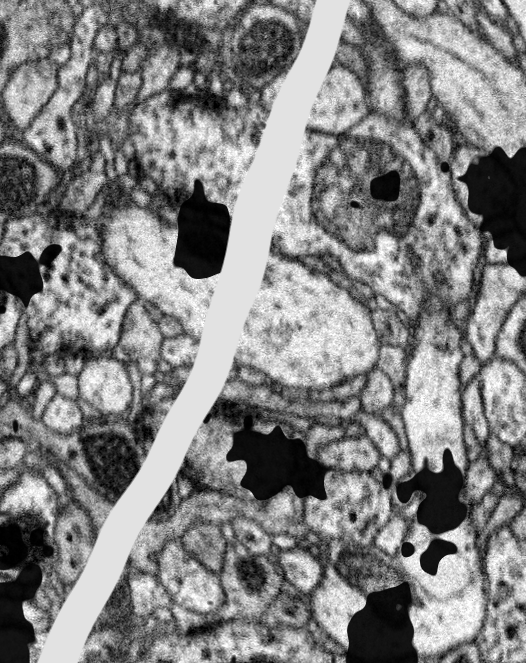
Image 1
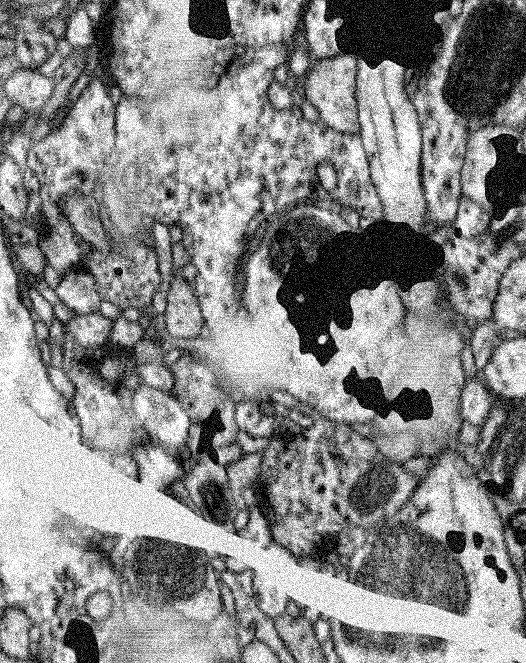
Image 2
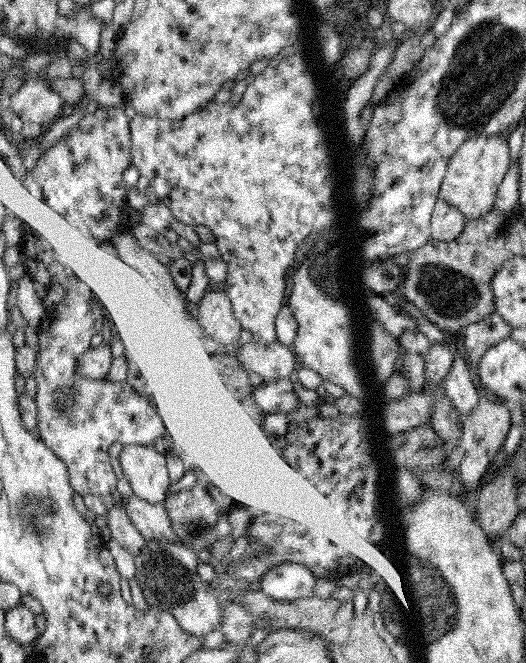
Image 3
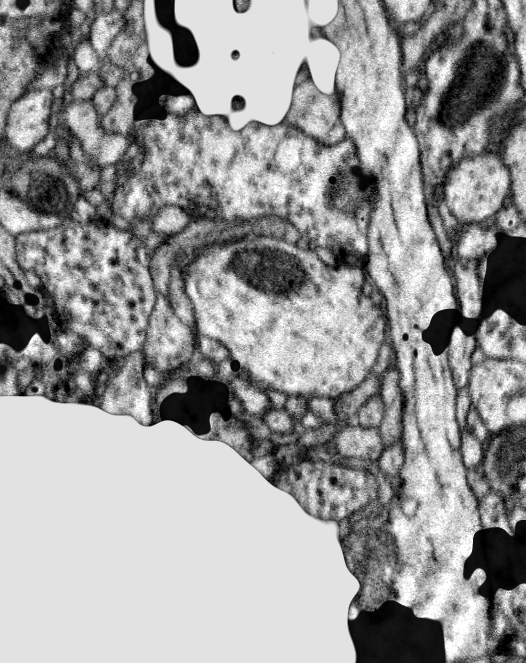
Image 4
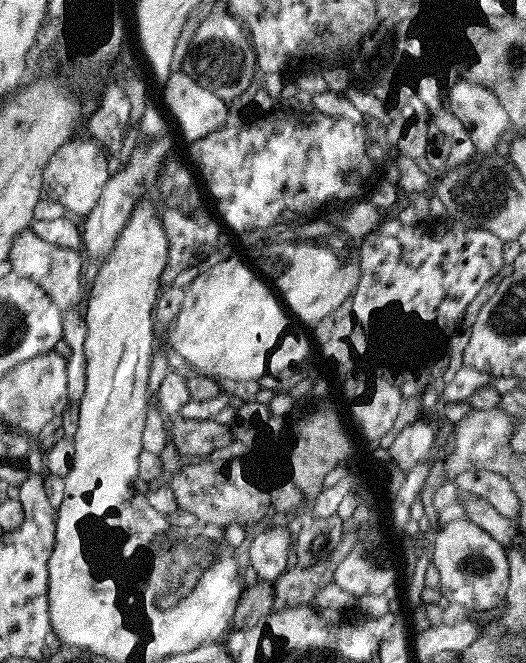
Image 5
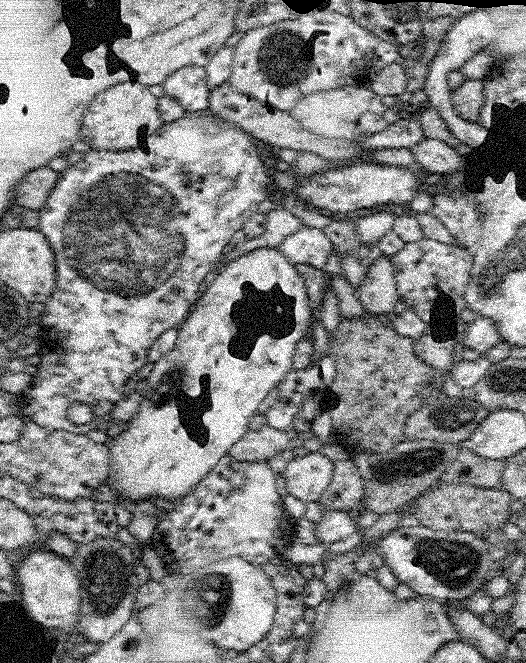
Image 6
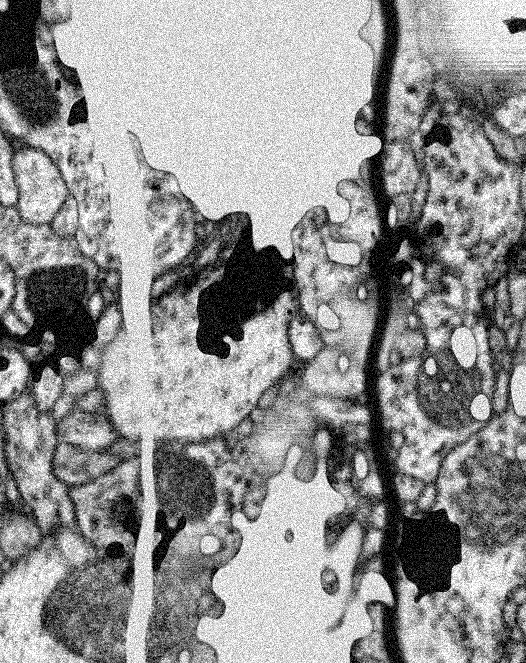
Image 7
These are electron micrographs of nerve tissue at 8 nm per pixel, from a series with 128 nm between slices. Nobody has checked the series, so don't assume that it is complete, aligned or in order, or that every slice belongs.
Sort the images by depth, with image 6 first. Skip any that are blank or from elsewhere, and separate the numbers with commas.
6, 1, 5, 4, 2, 3, 7

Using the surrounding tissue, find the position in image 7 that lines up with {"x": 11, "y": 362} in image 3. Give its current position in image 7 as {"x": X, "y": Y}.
{"x": 510, "y": 350}

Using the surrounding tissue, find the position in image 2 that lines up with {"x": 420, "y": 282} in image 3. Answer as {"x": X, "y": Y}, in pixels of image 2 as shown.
{"x": 445, "y": 274}

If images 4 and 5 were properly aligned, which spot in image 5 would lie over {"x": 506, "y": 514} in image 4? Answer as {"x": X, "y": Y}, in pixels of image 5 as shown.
{"x": 23, "y": 512}

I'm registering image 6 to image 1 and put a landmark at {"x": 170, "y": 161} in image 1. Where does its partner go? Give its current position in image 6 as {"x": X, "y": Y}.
{"x": 95, "y": 396}

